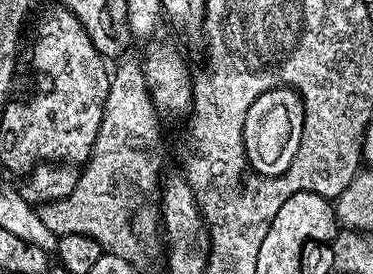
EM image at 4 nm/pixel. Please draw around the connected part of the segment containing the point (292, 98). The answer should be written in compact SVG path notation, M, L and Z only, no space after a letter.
M280 87L268 90L248 106L248 114L242 127L242 148L251 173L263 176L279 176L292 166L296 150L300 150L304 106L293 88Z

